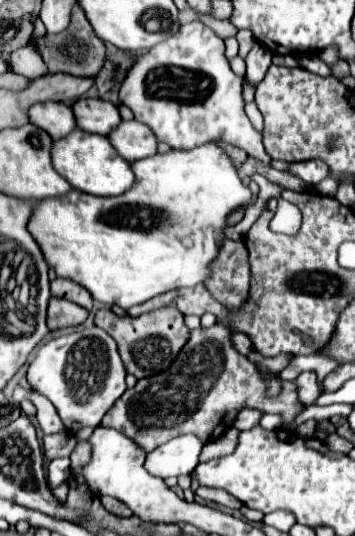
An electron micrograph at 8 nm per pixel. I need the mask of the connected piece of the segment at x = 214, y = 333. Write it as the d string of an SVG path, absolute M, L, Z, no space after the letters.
M215 324L211 328L191 330L175 362L157 376L141 378L133 388L127 388L105 414L101 426L119 430L141 450L149 452L181 434L195 434L201 442L217 440L233 426L243 408L279 412L285 416L285 426L303 410L295 382L283 382L283 392L277 398L267 398L265 380L257 368L233 348L229 328Z

